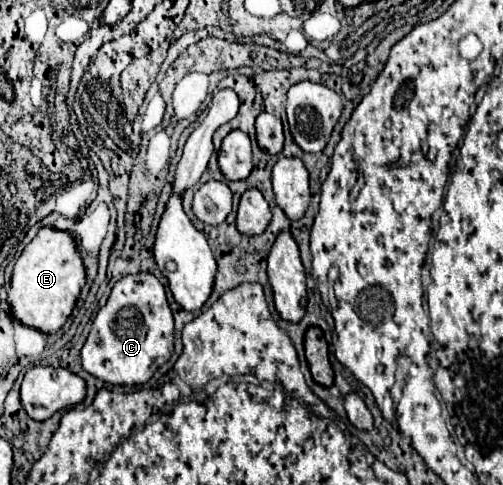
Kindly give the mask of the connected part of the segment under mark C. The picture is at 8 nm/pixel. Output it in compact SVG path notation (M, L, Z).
M139 272L121 278L113 286L107 304L95 316L91 332L81 348L81 366L91 376L113 386L137 386L145 384L155 374L155 370L171 358L171 352L173 352L173 314L167 304L165 288L153 274Z

